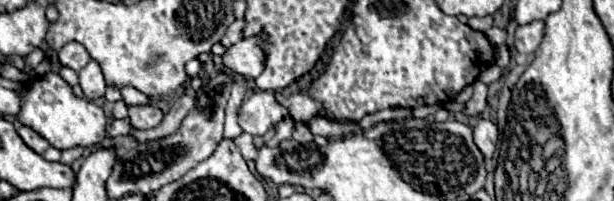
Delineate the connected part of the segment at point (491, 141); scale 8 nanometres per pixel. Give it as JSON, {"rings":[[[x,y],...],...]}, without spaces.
{"rings":[[[481,118],[477,122],[477,126],[473,128],[473,134],[475,134],[475,144],[479,146],[483,156],[491,158],[495,152],[495,146],[497,146],[497,138],[499,138],[497,126],[489,118]]]}

